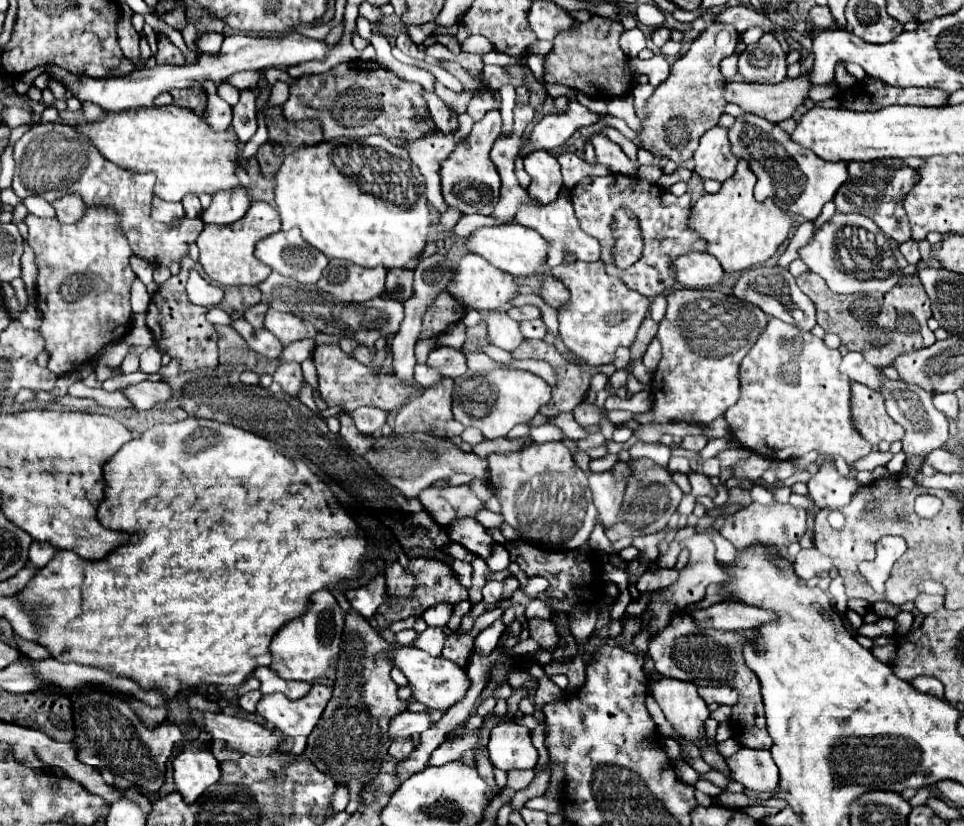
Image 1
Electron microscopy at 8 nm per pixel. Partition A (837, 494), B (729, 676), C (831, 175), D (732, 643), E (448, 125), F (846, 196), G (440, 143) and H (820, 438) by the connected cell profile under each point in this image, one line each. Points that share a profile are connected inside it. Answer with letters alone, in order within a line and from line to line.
A
B D
C
E
F
G
H

